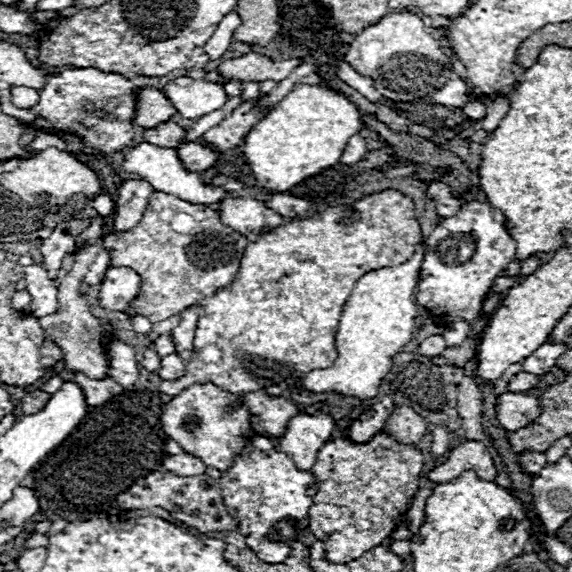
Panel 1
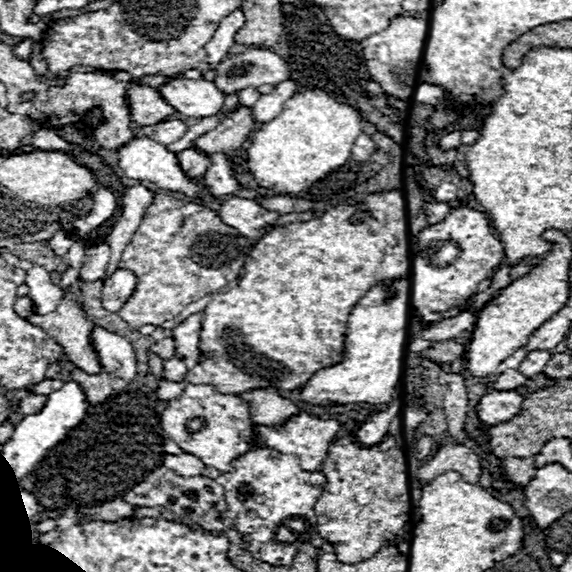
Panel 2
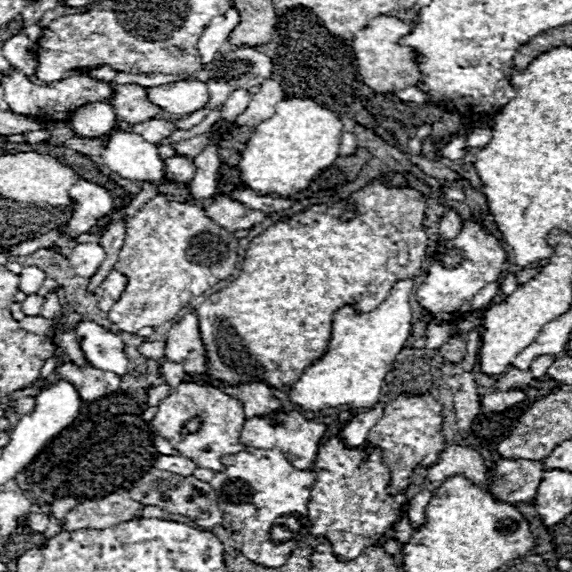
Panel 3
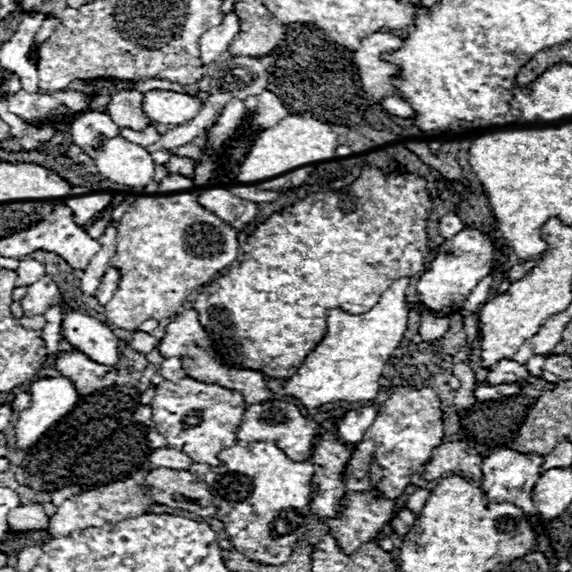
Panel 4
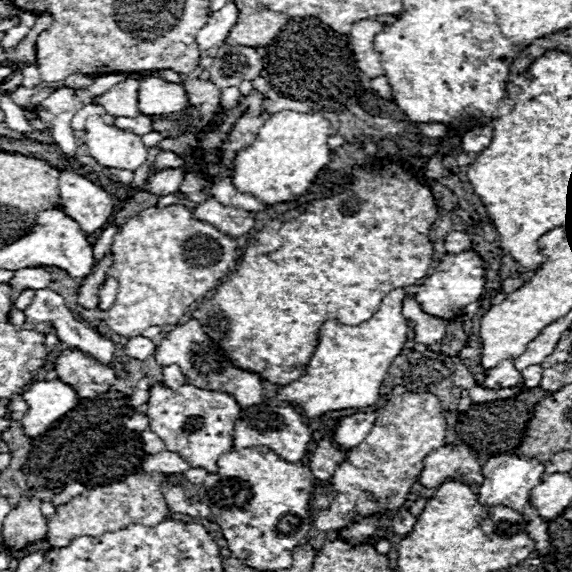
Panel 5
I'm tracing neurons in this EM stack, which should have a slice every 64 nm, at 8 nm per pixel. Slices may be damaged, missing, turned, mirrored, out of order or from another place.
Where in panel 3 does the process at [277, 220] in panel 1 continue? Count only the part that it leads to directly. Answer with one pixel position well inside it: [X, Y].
[231, 215]

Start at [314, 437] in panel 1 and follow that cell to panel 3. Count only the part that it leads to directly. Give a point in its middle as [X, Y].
[299, 440]

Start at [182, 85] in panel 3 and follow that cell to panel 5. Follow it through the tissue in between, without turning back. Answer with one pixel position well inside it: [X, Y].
[156, 96]

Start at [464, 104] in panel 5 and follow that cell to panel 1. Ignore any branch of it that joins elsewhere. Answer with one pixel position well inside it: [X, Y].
[506, 10]

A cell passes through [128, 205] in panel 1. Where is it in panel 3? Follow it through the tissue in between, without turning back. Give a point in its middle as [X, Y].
[113, 239]

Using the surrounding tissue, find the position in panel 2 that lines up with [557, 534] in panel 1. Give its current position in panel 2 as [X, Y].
[549, 534]

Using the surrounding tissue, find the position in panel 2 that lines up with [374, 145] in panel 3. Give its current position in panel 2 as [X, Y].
[386, 146]

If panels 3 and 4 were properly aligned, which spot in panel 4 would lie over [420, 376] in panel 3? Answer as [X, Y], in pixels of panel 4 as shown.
[419, 370]

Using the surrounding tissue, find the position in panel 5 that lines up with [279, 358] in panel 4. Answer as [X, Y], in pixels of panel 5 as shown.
[280, 365]

